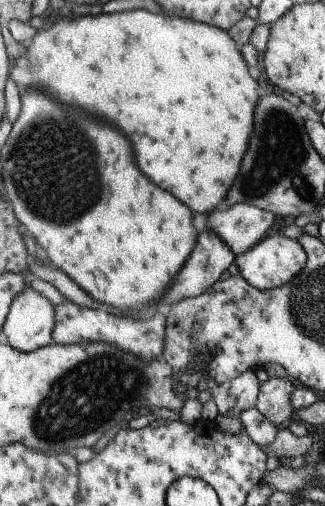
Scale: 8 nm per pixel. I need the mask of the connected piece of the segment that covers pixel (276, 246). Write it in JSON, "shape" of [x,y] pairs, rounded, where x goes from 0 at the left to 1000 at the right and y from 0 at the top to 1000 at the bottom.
{"shape":[[[852,458],[843,466],[812,468],[754,500],[723,508],[723,520],[732,524],[735,542],[778,567],[800,573],[855,571],[865,565],[886,563],[929,534],[948,518],[948,502],[935,498],[935,486],[923,486],[911,474],[892,474]]]}

